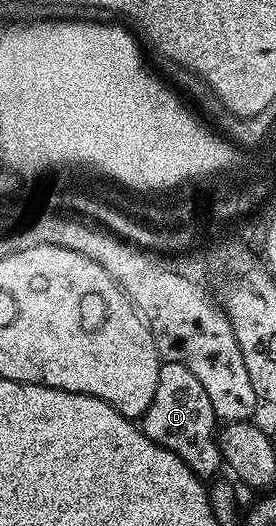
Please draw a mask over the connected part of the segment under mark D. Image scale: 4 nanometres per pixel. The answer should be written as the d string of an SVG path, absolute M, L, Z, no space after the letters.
M178 362L161 363L158 370L158 390L154 390L154 402L142 417L142 427L146 438L158 446L178 454L186 466L201 478L212 478L222 468L220 441L218 439L218 421L214 406L202 387L202 382Z

